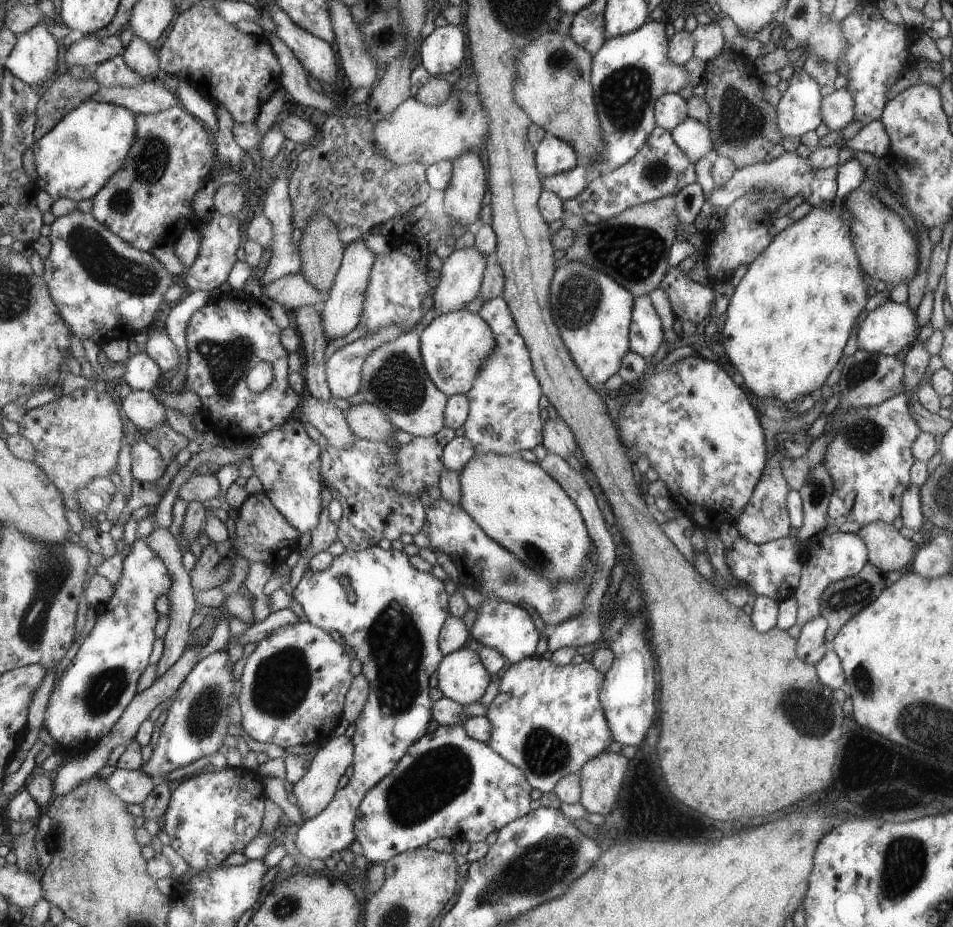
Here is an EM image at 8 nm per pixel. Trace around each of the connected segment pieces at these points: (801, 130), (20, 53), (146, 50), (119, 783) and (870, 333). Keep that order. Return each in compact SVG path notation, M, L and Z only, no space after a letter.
M803 66L793 71L789 80L783 83L781 98L777 101L779 132L783 132L783 136L797 138L817 128L821 124L821 116L819 116L821 97L817 82L807 72L803 72Z
M37 24L27 34L18 35L17 40L15 50L7 59L7 68L23 82L43 89L51 83L57 69L57 38L45 25Z
M132 37L127 50L122 54L127 66L131 66L131 70L144 79L154 79L159 73L158 56L151 47L147 42Z
M118 767L107 777L107 786L127 804L140 805L153 790L153 786L161 784L161 781L160 777L154 777L140 769L127 770Z
M889 299L863 318L855 336L856 348L883 355L907 350L919 332L916 320L916 312L907 302L897 303Z

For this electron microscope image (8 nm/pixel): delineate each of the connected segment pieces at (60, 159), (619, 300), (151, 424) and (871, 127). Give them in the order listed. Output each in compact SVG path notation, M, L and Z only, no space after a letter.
M91 99L71 111L53 130L50 130L34 144L36 183L40 190L44 190L54 200L65 197L75 202L86 198L93 199L125 166L127 156L131 154L131 144L133 144L133 134L135 134L135 115L131 109L124 106Z
M575 261L562 263L555 269L554 279L550 280L551 316L554 317L563 344L566 344L574 363L578 365L579 372L582 372L587 384L596 389L619 370L626 352L630 350L630 324L633 308L634 296L627 292L627 289L623 290L622 285L611 280L606 273Z
M131 391L123 400L122 408L131 422L149 432L159 424L165 424L167 408L149 391Z
M875 119L869 123L865 123L853 138L839 140L837 146L843 144L843 147L850 150L884 157L887 155L889 143L889 138L885 134L885 130L883 130L880 119Z

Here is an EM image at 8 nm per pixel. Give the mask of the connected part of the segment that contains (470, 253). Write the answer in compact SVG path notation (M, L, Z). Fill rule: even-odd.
M473 247L454 249L449 256L442 260L439 280L430 293L431 302L428 305L435 316L461 310L479 295L482 274L487 262L488 259L477 248Z

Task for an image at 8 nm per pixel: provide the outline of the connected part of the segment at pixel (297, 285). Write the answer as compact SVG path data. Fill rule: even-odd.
M285 274L273 282L260 286L261 294L277 302L281 308L293 312L305 305L322 305L329 298L328 290L315 290L300 274Z

